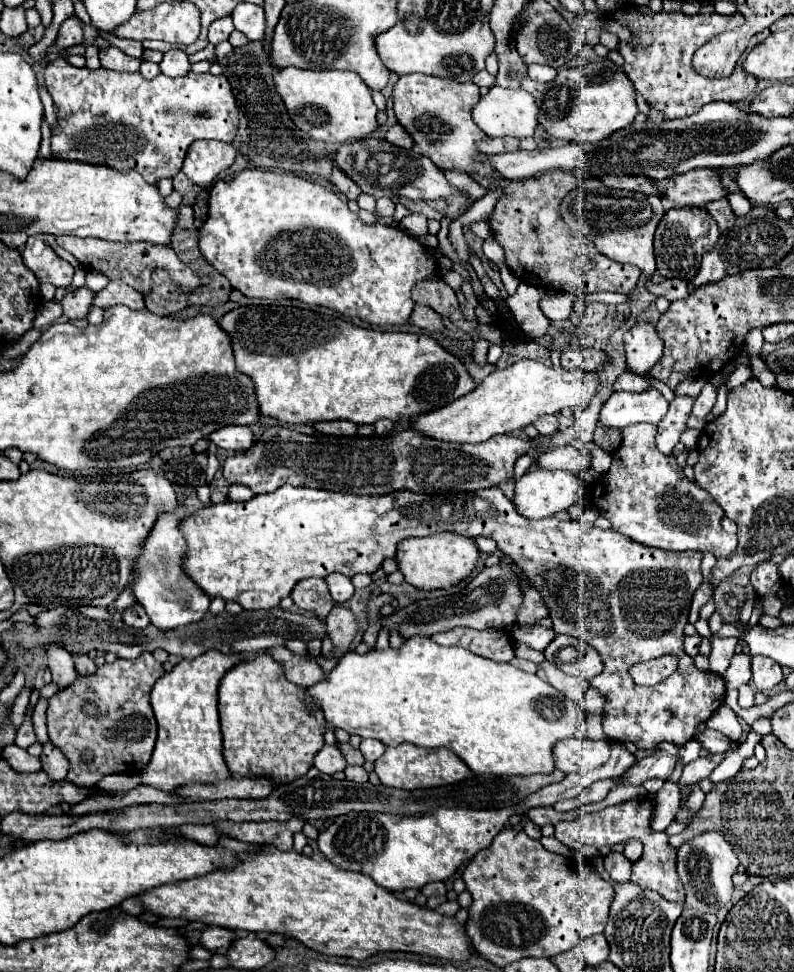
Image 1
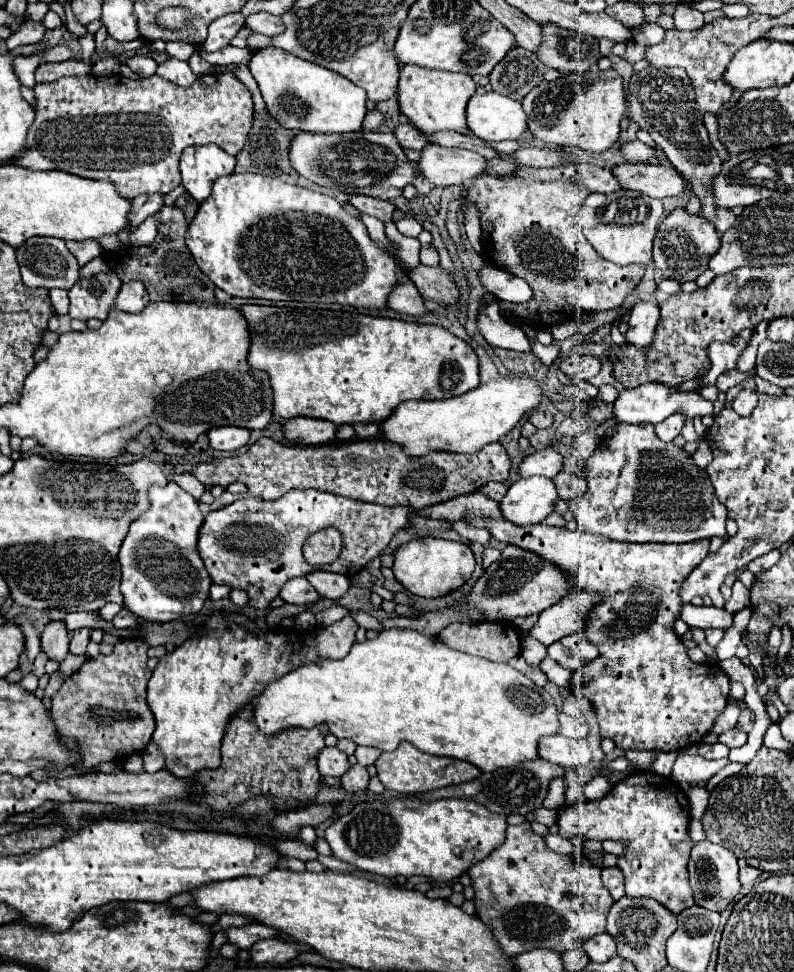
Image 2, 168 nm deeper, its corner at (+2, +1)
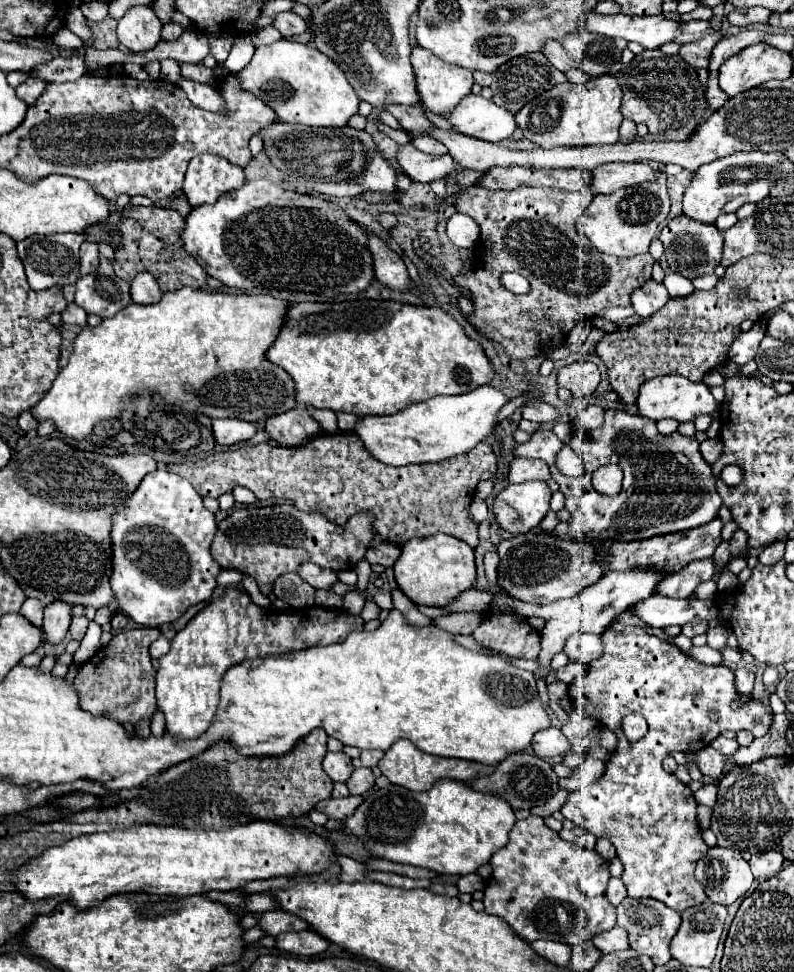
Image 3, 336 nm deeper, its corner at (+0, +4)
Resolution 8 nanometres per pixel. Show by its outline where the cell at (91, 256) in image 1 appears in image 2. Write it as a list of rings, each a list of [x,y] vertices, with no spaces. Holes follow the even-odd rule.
[[[86,239],[86,241],[66,241],[66,245],[68,245],[70,253],[78,259],[78,265],[80,267],[84,267],[92,259],[104,255],[104,249],[94,239]]]

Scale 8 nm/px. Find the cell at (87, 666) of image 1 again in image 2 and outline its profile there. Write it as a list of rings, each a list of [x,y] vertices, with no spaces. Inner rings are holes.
[[[76,629],[76,631],[72,631],[70,651],[74,655],[84,655],[88,641],[90,641],[90,629]]]

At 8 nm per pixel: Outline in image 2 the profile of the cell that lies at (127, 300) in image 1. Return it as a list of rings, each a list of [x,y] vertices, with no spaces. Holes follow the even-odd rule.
[[[142,281],[124,283],[118,293],[118,299],[116,299],[116,307],[120,311],[128,311],[128,313],[140,313],[148,303],[150,303],[150,297],[148,297],[148,291],[144,289]]]

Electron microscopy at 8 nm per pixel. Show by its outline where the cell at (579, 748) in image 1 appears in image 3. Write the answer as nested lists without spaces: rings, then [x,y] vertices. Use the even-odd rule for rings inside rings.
[[[546,728],[538,734],[534,734],[532,750],[540,758],[554,758],[554,756],[566,756],[570,752],[572,744],[570,740],[558,730],[558,728]]]

